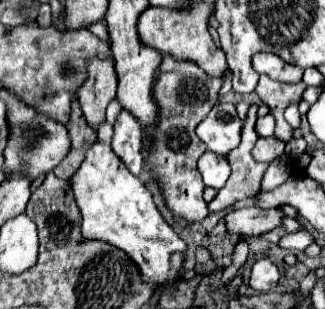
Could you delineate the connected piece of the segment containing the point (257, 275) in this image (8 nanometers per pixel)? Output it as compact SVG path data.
M263 258L263 260L257 260L253 264L249 286L255 288L255 290L259 290L259 292L269 292L269 290L273 290L277 286L279 278L281 278L279 268L273 262L269 262L269 260Z

